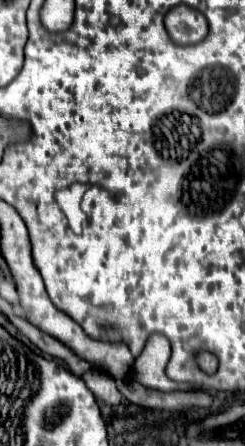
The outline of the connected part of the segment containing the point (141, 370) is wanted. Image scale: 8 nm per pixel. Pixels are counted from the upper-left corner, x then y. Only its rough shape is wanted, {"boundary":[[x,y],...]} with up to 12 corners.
{"boundary":[[152,334],[136,358],[134,380],[146,388],[196,390],[166,378],[170,342]]}

